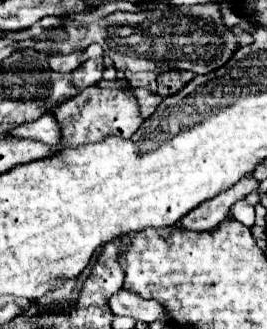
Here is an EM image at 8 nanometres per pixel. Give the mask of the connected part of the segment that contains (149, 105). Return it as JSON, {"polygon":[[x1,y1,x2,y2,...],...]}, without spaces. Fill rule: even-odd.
{"polygon":[[135,89,135,97,139,101,139,109,141,109,141,115,145,119,151,117,155,113,155,109,159,107,159,103,161,103,161,97,151,93,151,91,147,91,147,89]]}

